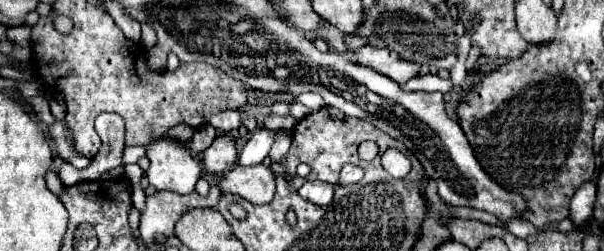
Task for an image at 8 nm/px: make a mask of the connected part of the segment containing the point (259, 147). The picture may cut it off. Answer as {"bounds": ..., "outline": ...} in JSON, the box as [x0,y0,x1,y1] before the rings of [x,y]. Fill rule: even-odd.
{"bounds":[239,127,273,165],"outline":[[[265,127],[257,129],[257,133],[253,133],[247,143],[241,149],[239,155],[239,165],[257,165],[263,163],[263,159],[269,155],[273,145],[273,133]]]}

